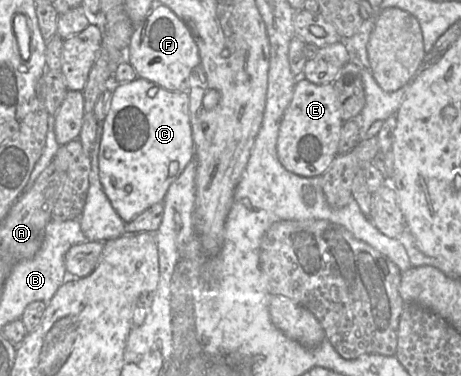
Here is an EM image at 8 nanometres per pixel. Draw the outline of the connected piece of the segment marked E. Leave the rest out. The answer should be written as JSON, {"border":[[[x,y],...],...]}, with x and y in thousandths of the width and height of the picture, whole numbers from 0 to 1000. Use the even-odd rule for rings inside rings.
{"border":[[[649,205],[605,343],[601,407],[607,434],[623,455],[653,471],[701,465],[733,412],[744,330],[740,285],[722,223],[685,226]]]}

